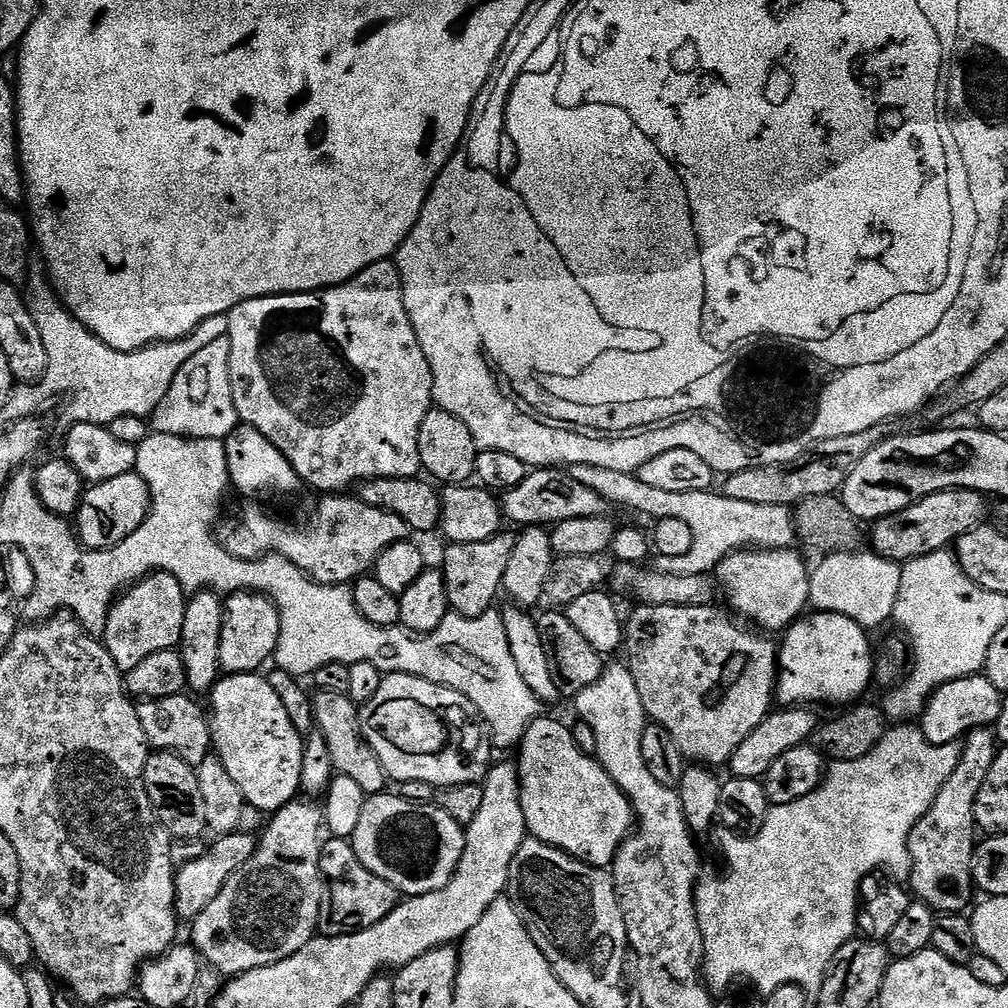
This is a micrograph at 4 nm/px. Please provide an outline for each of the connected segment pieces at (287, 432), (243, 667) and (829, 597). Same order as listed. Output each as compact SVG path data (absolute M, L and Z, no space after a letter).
M392 260L378 262L374 266L362 270L353 280L348 280L345 284L335 284L332 288L325 288L319 292L297 292L290 296L263 296L262 298L247 300L238 306L234 306L227 317L227 338L230 342L230 390L234 394L234 410L240 416L240 423L254 426L254 430L258 430L258 434L270 438L270 442L274 442L274 446L278 446L278 450L282 450L282 454L286 454L286 462L290 462L290 466L294 466L294 470L300 475L301 481L307 487L309 484L310 487L317 488L317 493L320 494L340 494L348 490L351 484L356 486L363 481L378 480L380 478L415 477L421 471L420 455L418 454L418 430L422 430L422 418L426 418L426 414L434 406L432 399L432 371L430 370L430 362L426 362L426 354L422 354L422 346L418 346L418 334L410 322L410 314L406 314L406 302L402 294L402 278Z
M233 592L224 600L222 642L218 646L220 667L233 676L256 674L276 655L280 641L280 615L276 603L261 592Z
M871 550L834 552L821 560L810 572L810 604L815 611L846 614L865 630L880 628L895 617L898 589L902 586L902 567L897 561L877 556Z

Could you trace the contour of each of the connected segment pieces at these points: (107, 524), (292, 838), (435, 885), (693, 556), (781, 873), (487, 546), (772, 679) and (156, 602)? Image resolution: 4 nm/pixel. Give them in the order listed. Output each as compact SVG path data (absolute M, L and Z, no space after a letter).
M139 471L121 474L118 478L110 478L110 482L91 485L80 500L80 509L74 517L74 531L85 548L113 548L124 540L133 539L139 533L142 522L152 510L152 495L148 484L140 477Z
M297 798L285 808L278 809L267 821L255 854L228 879L226 886L222 886L218 898L191 921L191 947L201 952L205 962L225 977L282 962L290 958L290 954L302 950L302 946L317 935L324 893L324 878L320 874L324 814L312 804L315 803Z
M398 794L388 795L370 796L364 801L358 830L354 830L350 838L354 854L358 854L358 862L362 862L370 874L378 874L378 878L390 882L390 886L394 886L405 897L442 890L442 886L454 878L462 862L464 847L468 845L465 825L454 822L446 810L438 810L433 804L415 804L413 800L403 800Z
M574 464L570 468L571 474L582 486L590 486L594 494L602 494L602 498L610 506L625 504L636 512L645 512L656 520L662 518L682 518L690 531L694 533L694 550L685 556L682 561L682 571L686 574L711 573L713 569L723 562L733 552L741 550L767 550L770 548L791 549L797 543L796 522L793 513L782 506L758 506L754 502L734 502L734 498L726 498L719 491L689 490L687 494L677 494L670 490L658 490L654 486L646 486L646 482L640 480L639 475L622 470L602 470L602 466L586 466Z
M900 722L889 727L888 732L882 738L882 742L878 742L878 746L874 746L874 750L870 750L870 754L866 754L866 758L835 761L825 771L820 785L812 793L806 794L804 798L789 804L769 807L766 822L762 826L762 830L758 830L756 836L747 838L737 836L728 828L721 827L719 829L720 848L724 851L724 860L728 863L729 872L721 880L704 878L696 885L696 917L700 923L702 938L704 939L702 975L709 989L716 994L723 993L729 987L727 984L735 976L745 976L746 979L753 980L757 984L753 985L764 994L778 990L787 984L797 984L799 988L804 989L809 994L819 993L820 987L824 985L824 978L827 976L833 960L836 959L838 950L842 950L842 946L846 946L849 940L857 935L858 897L860 895L861 878L879 873L881 871L879 868L888 868L887 875L897 882L907 881L911 877L912 855L910 854L908 839L914 830L914 826L926 815L934 800L938 798L938 790L942 790L946 778L950 778L950 774L954 774L954 766L958 766L960 761L960 749L961 745L959 743L932 745L923 736L923 730L919 726L913 726L908 722Z
M501 531L499 536L486 542L466 542L465 544L448 544L444 552L442 571L446 582L448 607L457 616L473 620L482 614L493 611L496 595L501 595L506 574L506 562L516 545L516 536Z
M640 604L632 612L632 617L626 620L626 652L628 660L626 667L632 671L634 686L638 686L638 698L642 698L642 706L647 719L653 724L660 724L670 730L670 738L678 742L678 750L682 750L685 761L695 762L700 766L727 765L732 759L734 750L758 730L760 723L773 711L774 697L776 696L776 682L778 679L778 644L771 635L757 630L749 621L733 614L731 611L723 612L720 606L654 606L653 604Z
M165 572L152 573L151 576L144 577L143 580L137 581L136 584L127 589L112 605L107 618L107 626L102 633L102 642L111 657L114 658L115 664L127 672L134 666L138 666L142 657L160 653L164 649L175 649L180 642L187 601L184 588L178 582L176 576Z

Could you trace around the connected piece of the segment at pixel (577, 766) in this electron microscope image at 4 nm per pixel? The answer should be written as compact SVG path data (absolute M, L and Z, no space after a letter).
M548 714L541 715L539 720L529 726L519 742L518 751L520 801L529 833L584 864L607 869L634 828L634 813L628 795L616 785L614 778L610 778L595 756L587 756L578 750L571 727L567 723L564 725L551 720Z

